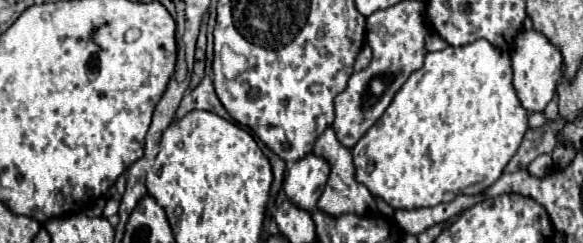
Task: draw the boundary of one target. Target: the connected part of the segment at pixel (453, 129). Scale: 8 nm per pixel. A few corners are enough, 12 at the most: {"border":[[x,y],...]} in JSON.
{"border":[[427,53],[351,149],[395,211],[491,187],[527,111],[509,53]]}

